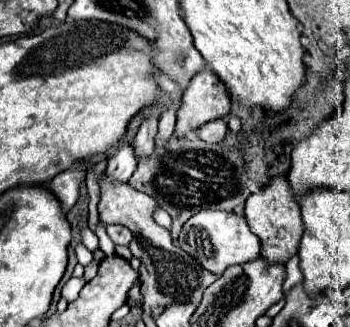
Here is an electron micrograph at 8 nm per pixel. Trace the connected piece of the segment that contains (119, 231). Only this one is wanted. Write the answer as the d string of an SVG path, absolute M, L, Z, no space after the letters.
M109 224L107 226L107 234L109 234L109 238L115 244L123 244L123 246L127 246L131 242L131 238L133 238L131 230L125 228L125 226L121 226L121 224Z

